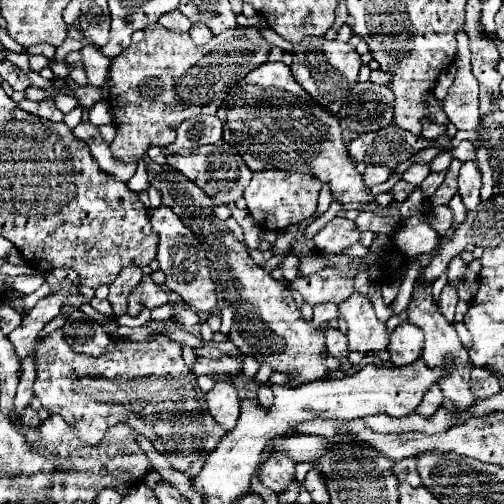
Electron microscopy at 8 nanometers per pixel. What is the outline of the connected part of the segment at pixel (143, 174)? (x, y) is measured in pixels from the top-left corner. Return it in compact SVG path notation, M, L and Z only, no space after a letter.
M141 159L137 163L137 169L131 179L128 181L127 186L133 192L142 192L143 190L148 190L150 187L150 182L148 179L148 172L146 169L146 163Z

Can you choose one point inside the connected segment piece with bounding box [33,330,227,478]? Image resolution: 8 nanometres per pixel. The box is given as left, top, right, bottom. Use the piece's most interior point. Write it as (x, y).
(146, 384)

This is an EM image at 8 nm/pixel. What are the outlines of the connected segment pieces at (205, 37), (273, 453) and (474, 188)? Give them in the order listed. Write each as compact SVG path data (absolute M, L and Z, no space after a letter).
M193 24L191 30L189 30L189 34L191 34L193 42L199 44L199 46L201 46L201 44L207 44L207 42L213 38L211 30L209 30L207 26L203 26L203 24Z
M269 450L267 452L267 460L259 466L259 482L273 490L273 492L285 492L289 480L295 478L295 462L285 456L283 452L277 450Z
M475 160L463 162L459 170L459 194L463 196L467 210L473 210L481 202L479 188L481 188L481 170L477 162Z

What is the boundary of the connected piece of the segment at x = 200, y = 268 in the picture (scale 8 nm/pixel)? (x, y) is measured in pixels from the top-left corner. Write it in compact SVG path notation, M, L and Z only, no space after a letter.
M165 204L159 208L147 208L149 222L153 230L159 236L159 246L157 246L157 260L159 260L159 270L167 276L165 286L173 292L177 292L187 306L191 306L195 312L211 312L217 306L217 282L213 280L211 266L203 254L199 254L199 240L191 232L187 224Z

